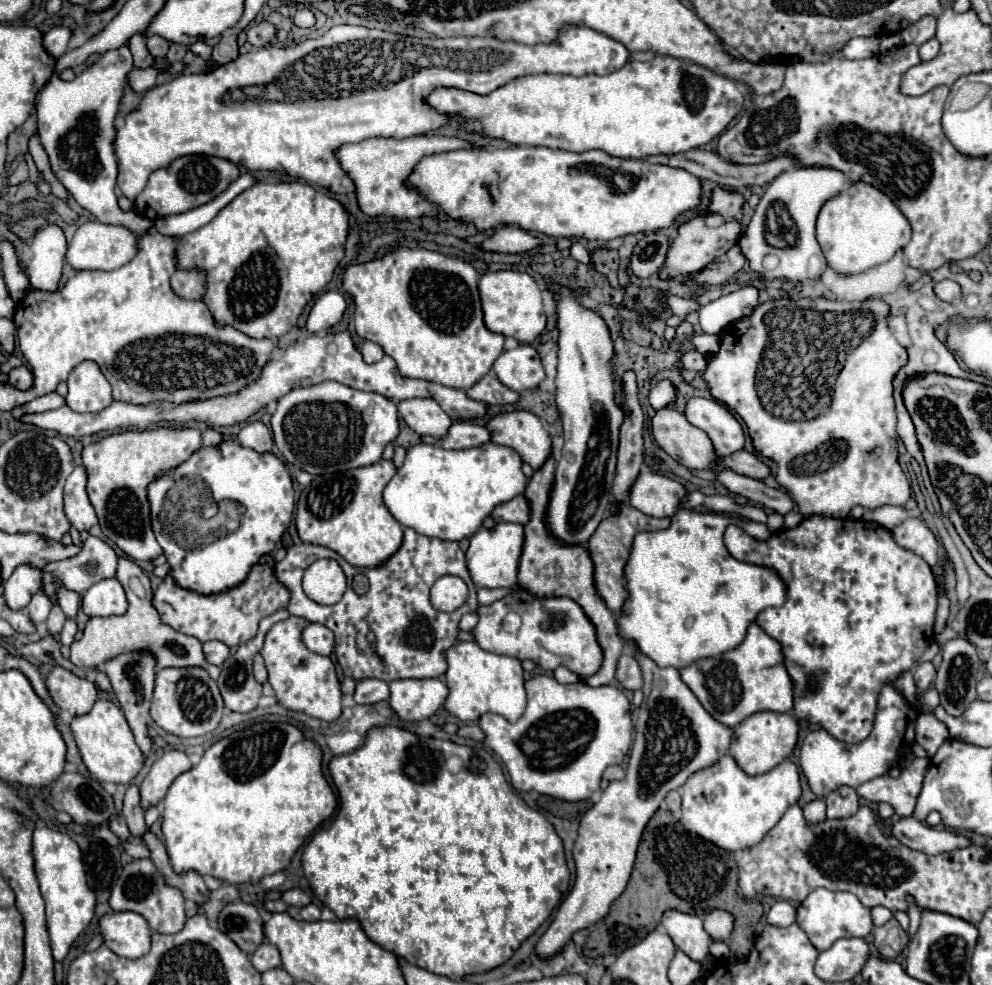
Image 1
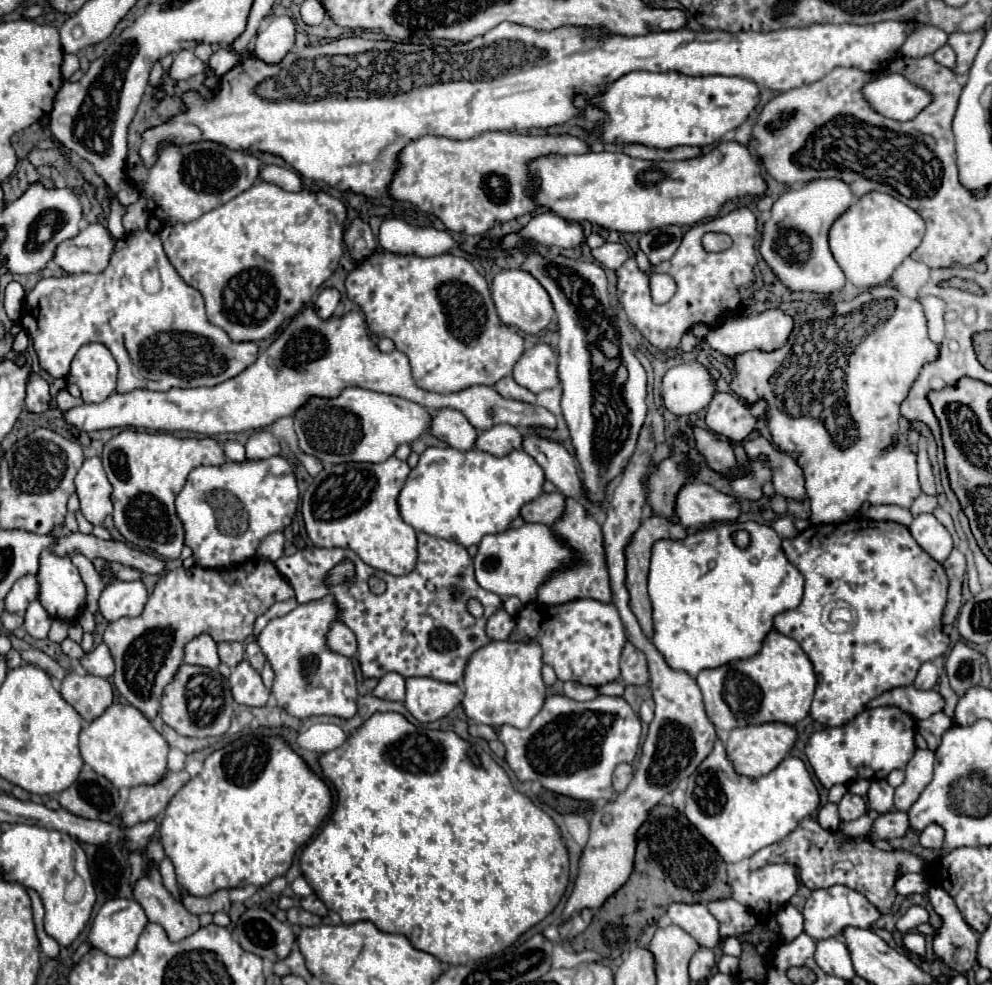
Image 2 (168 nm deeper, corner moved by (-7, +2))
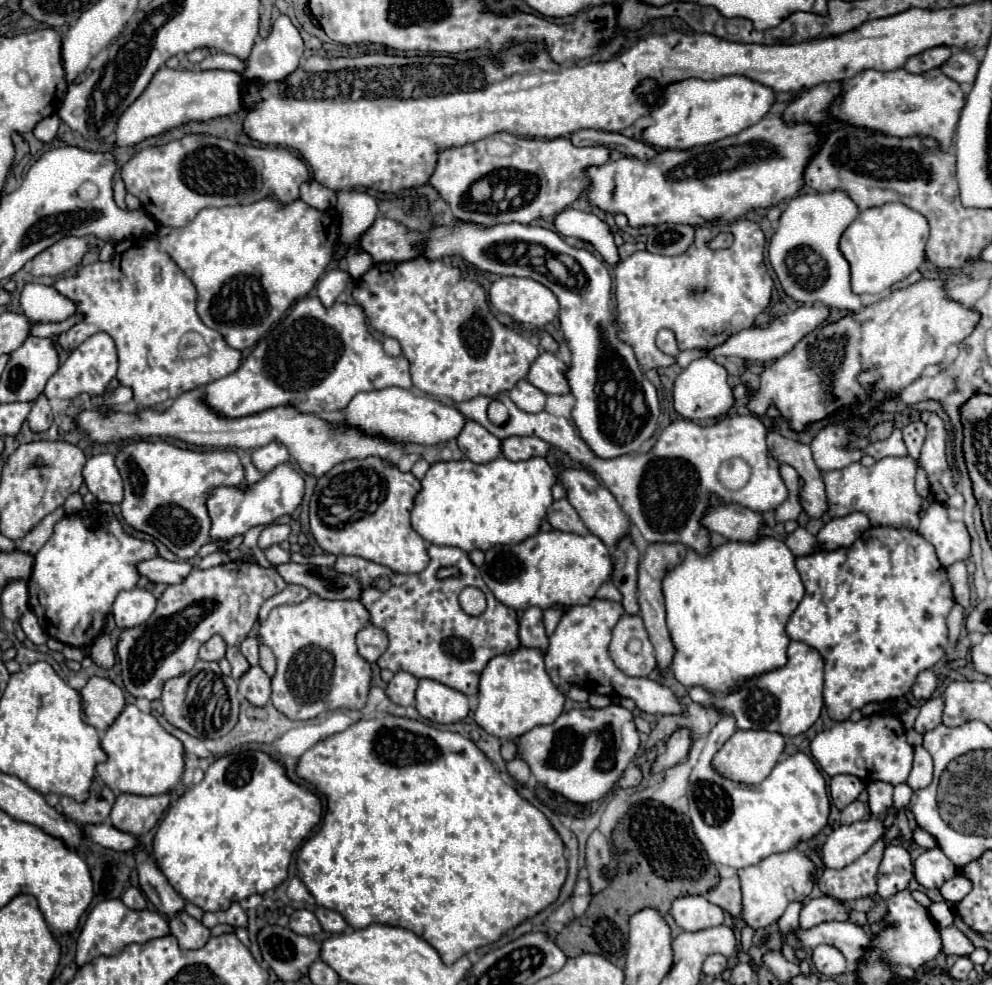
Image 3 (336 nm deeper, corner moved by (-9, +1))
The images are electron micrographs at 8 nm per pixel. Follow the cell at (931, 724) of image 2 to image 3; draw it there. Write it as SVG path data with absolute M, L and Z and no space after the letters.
M928 699L922 707L920 707L920 715L914 723L914 729L918 733L926 733L932 731L936 725L942 723L942 711L944 711L944 701L942 699Z

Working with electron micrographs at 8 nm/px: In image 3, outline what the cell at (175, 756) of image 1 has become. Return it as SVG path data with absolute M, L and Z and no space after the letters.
M122 793L116 797L116 803L110 813L112 827L142 837L158 823L158 819L168 809L168 803L170 795L140 797L140 795Z

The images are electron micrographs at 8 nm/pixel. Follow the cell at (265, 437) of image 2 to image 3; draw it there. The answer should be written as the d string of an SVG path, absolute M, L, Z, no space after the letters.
M268 443L264 447L254 449L252 453L252 463L262 475L270 473L274 467L282 463L288 463L288 459L290 459L290 453L282 443Z

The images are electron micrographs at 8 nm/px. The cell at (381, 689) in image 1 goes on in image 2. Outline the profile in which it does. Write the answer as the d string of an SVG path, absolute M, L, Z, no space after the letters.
M390 672L390 674L384 674L380 680L378 680L378 686L372 690L372 694L376 698L382 698L382 700L396 700L396 702L404 702L404 678L396 672Z

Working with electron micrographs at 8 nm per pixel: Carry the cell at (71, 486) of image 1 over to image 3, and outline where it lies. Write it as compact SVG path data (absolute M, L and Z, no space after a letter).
M100 453L88 459L84 471L84 481L98 497L100 503L120 503L124 495L124 483L120 473L116 471L116 461L112 453Z

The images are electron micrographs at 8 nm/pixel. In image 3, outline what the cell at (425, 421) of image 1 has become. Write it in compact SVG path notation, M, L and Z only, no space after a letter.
M468 421L458 435L458 447L474 463L490 463L500 457L500 443L502 441L496 435L486 431L476 421Z

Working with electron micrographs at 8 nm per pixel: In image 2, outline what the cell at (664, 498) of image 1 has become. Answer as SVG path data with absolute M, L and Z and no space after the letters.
M688 480L676 494L674 516L684 528L698 528L708 522L736 520L740 504L710 484Z

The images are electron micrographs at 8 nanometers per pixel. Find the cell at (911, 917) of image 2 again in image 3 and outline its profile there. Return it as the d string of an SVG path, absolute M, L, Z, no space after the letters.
M934 903L934 905L928 907L928 911L930 911L932 919L934 919L940 927L948 927L948 925L952 925L952 921L954 921L954 911L952 911L952 907L950 907L948 903Z

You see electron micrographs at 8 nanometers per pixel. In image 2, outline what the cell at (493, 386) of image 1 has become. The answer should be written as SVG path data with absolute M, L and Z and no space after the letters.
M506 376L502 380L498 380L494 386L492 386L500 396L504 398L512 398L512 400L520 400L520 402L536 402L536 394L518 386L512 376Z

